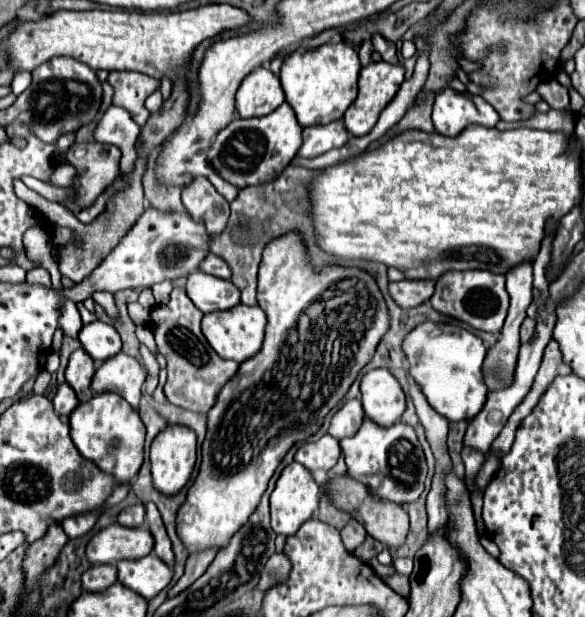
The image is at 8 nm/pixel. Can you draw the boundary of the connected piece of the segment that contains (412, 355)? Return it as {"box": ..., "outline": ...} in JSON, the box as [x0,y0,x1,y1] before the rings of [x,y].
{"box":[403,321,487,421],"outline":[[[427,321],[417,325],[403,339],[403,353],[409,361],[409,375],[423,389],[429,405],[449,421],[471,421],[485,405],[487,387],[481,365],[485,359],[483,341],[457,325]]]}

